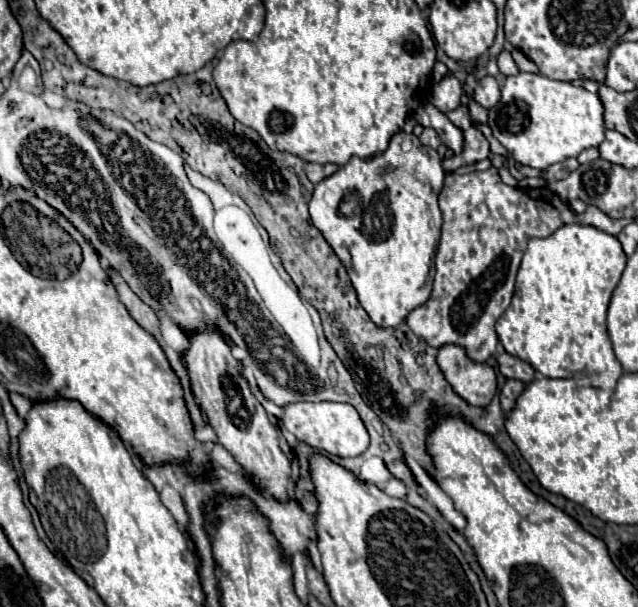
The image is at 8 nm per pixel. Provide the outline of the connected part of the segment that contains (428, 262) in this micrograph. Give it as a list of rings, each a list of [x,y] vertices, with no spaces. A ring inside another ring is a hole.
[[[399,132],[391,138],[389,148],[381,156],[371,160],[353,156],[337,170],[337,174],[321,180],[315,186],[309,202],[311,220],[345,266],[361,306],[377,326],[397,326],[405,320],[409,310],[425,304],[431,294],[435,254],[443,220],[437,204],[443,178],[445,170],[437,152],[425,148],[415,134]],[[405,140],[411,140],[411,148],[403,148]]]

